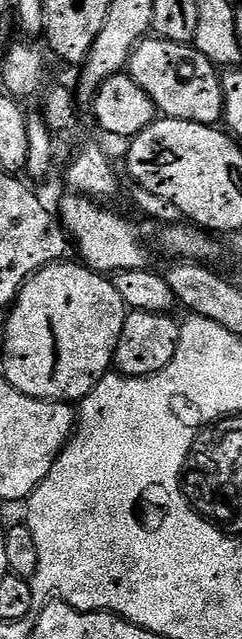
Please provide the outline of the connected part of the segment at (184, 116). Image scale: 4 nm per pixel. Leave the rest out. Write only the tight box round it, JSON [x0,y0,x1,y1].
[127,38,224,125]

